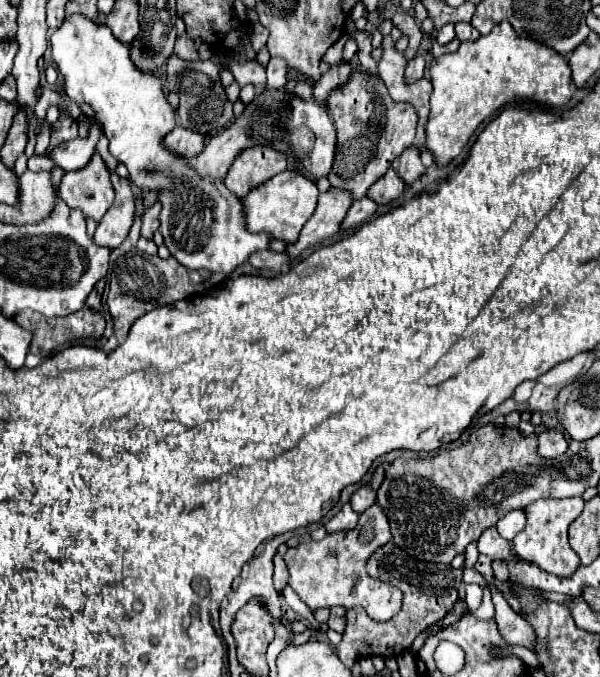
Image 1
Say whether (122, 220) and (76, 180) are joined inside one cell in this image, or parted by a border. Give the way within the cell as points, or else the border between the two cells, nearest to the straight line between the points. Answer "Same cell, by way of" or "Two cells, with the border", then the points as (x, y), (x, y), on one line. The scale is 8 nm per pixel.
Two cells, with the border (98, 222), (103, 219), (109, 207), (111, 207), (113, 197), (115, 196), (115, 190), (111, 185), (110, 171)

